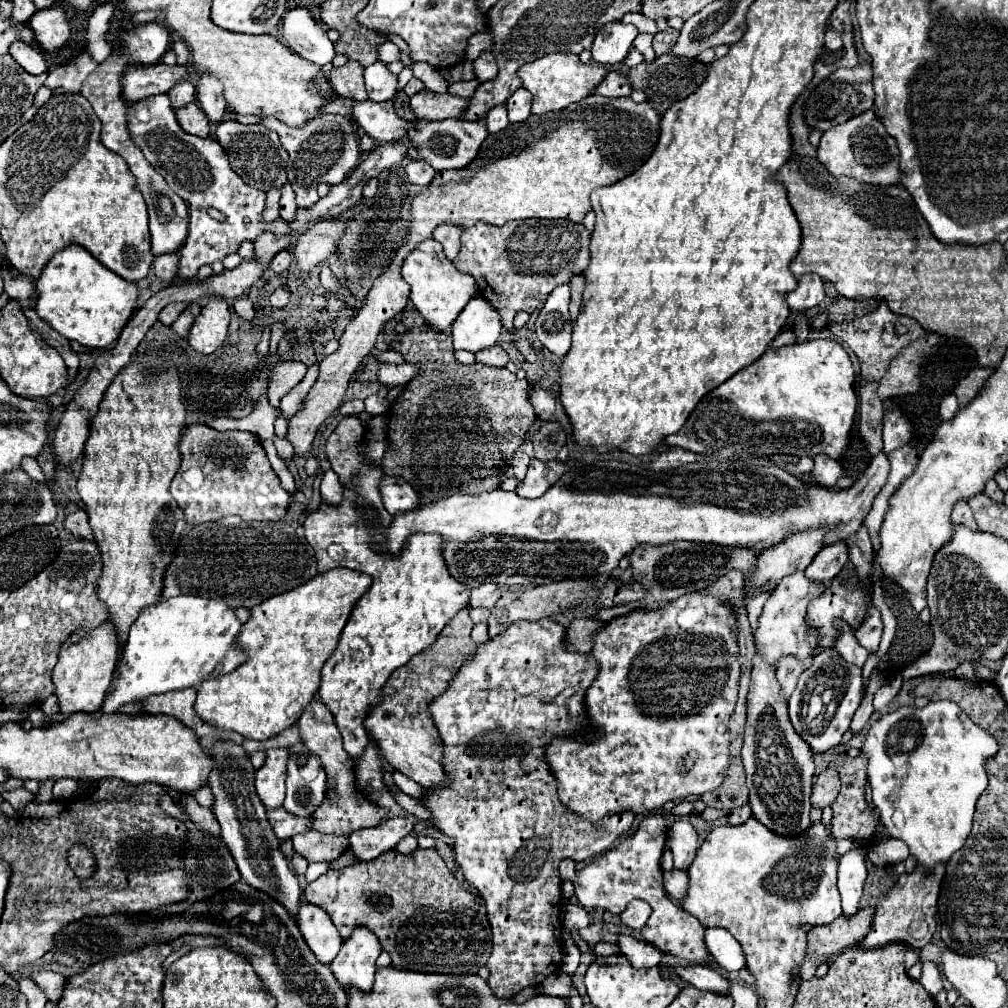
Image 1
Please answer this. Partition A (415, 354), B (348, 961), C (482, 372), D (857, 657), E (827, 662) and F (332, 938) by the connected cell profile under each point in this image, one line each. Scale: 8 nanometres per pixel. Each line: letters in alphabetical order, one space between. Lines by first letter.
A C
B
D
E
F

